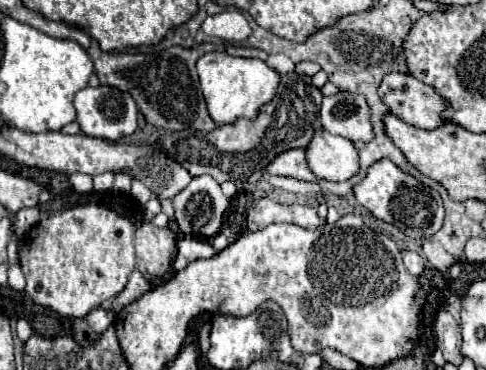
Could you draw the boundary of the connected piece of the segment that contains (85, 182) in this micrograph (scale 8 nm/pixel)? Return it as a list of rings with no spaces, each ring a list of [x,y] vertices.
[[[75,172],[75,174],[69,176],[69,180],[71,180],[73,188],[75,188],[79,194],[93,190],[93,178],[91,178],[89,174],[79,174],[79,172]]]

